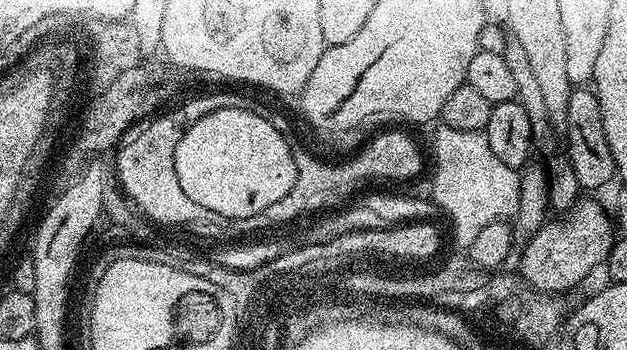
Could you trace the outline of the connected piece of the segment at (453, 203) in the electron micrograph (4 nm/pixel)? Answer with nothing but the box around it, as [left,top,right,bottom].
[431,127,521,247]

